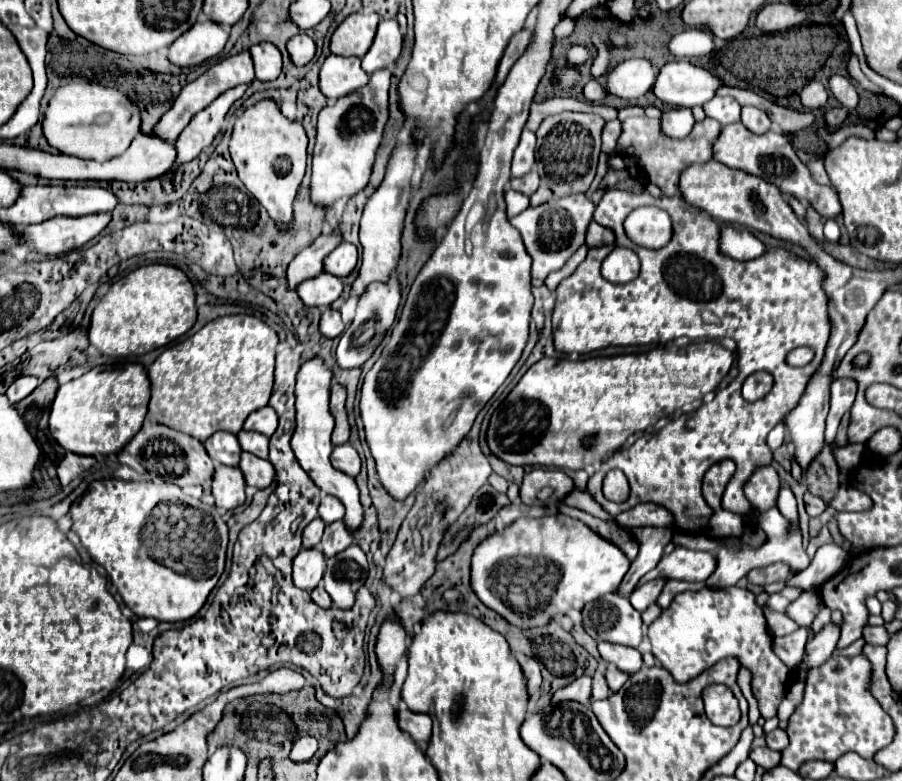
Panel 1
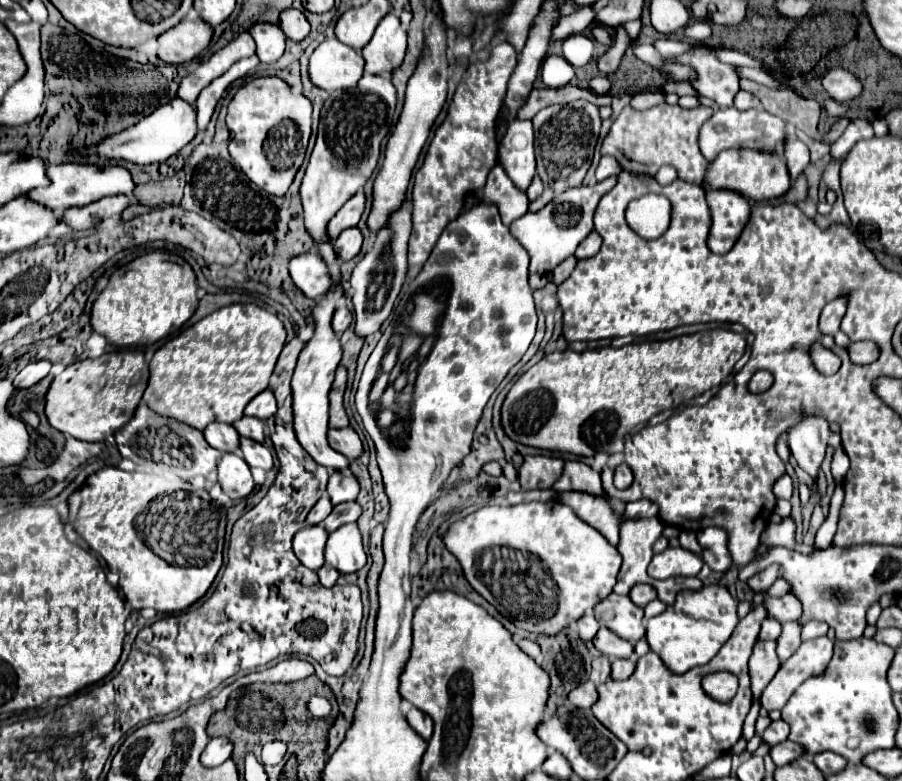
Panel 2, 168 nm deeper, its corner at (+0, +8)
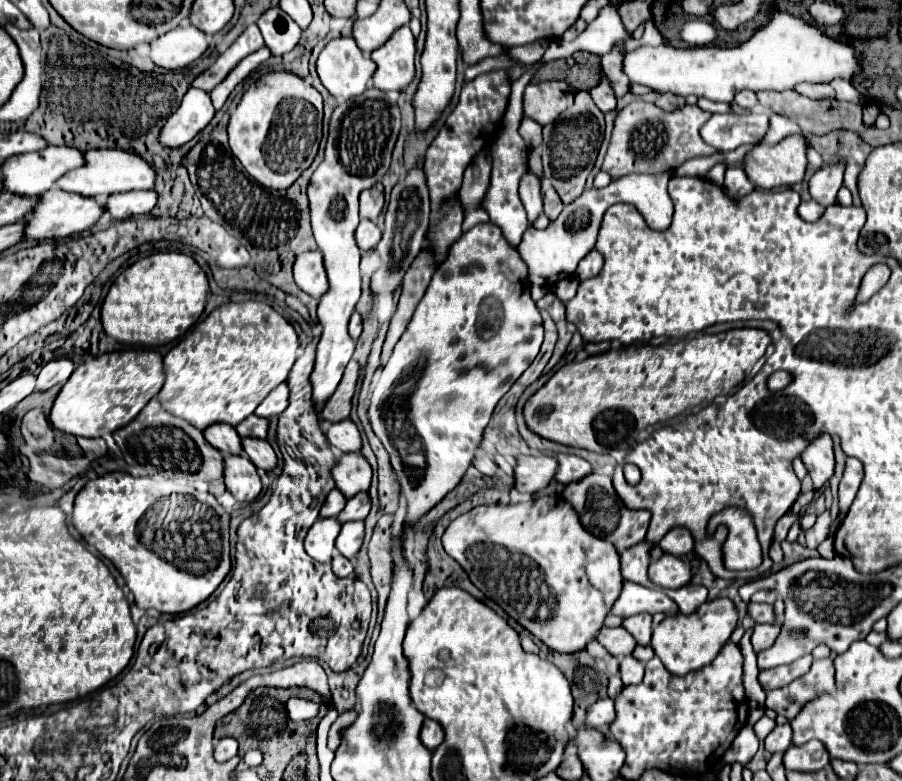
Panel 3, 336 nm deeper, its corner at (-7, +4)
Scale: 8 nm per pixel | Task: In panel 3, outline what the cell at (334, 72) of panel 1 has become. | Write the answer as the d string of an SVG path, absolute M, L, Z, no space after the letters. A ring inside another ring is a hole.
M337 38L319 54L317 72L323 86L335 98L349 100L351 96L361 96L365 92L367 82L375 72L375 62L363 56L353 38ZM339 56L343 56L343 60Z

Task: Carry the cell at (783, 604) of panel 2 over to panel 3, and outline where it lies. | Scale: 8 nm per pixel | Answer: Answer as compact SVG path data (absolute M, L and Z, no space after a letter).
M747 604L747 614L755 620L755 624L773 624L775 622L775 614L773 614L773 606L769 604Z

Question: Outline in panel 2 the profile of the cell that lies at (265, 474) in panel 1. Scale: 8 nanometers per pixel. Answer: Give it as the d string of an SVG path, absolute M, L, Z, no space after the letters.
M240 438L240 450L242 450L242 458L248 462L250 468L262 468L262 470L272 468L272 454L262 444L248 438Z

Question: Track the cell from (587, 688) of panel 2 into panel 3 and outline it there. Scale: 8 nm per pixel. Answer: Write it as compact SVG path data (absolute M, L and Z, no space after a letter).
M601 698L597 700L595 706L589 708L587 712L587 724L591 728L603 728L609 726L611 720L615 720L615 704L611 698Z

